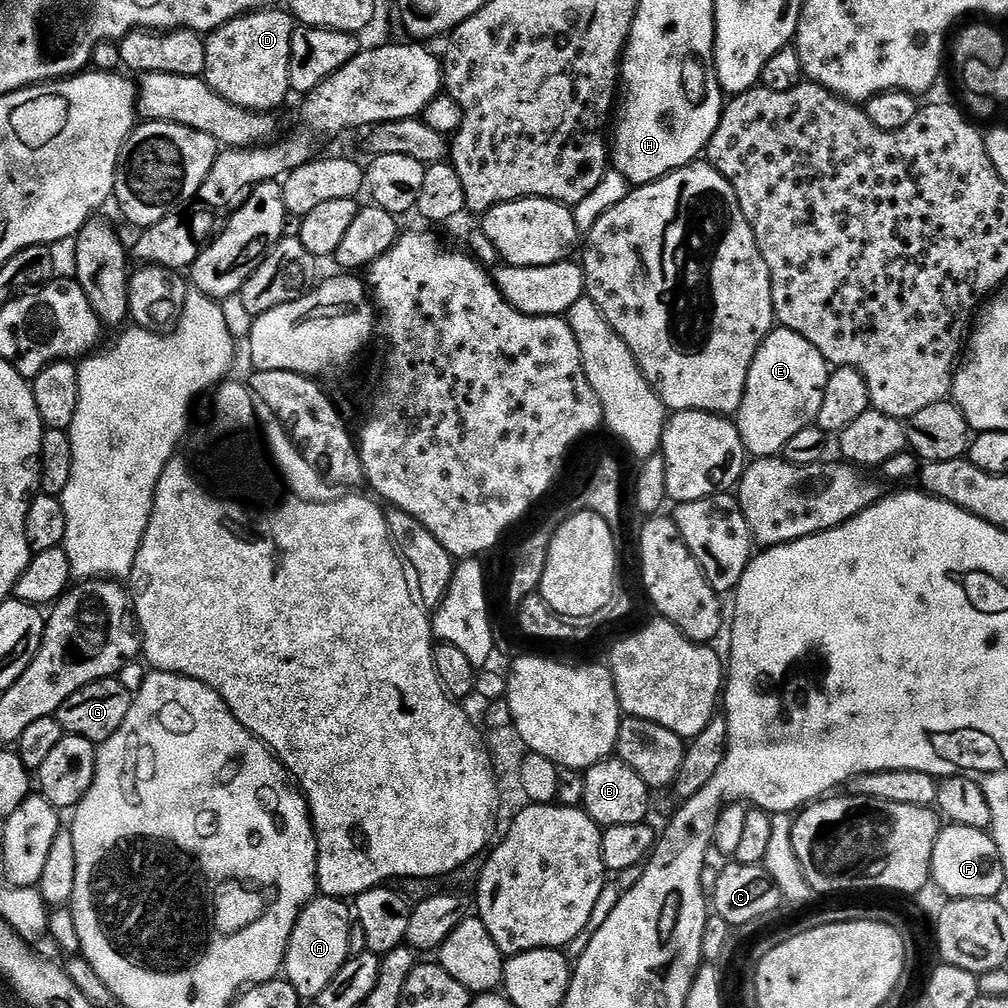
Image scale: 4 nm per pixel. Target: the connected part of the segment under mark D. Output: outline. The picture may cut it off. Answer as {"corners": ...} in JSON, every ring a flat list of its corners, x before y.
{"corners":[[273,6,235,16,229,24,223,24,211,33,204,42,206,66,203,79,207,80,215,92,238,106,251,109,252,112,271,113,276,110,272,108,278,107,290,96,290,46,298,24,291,11,281,8]]}

